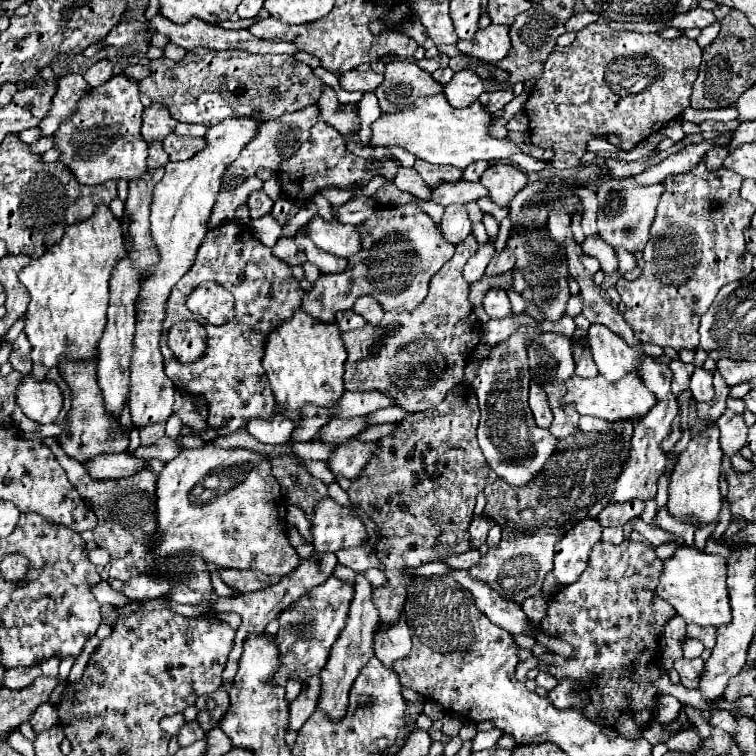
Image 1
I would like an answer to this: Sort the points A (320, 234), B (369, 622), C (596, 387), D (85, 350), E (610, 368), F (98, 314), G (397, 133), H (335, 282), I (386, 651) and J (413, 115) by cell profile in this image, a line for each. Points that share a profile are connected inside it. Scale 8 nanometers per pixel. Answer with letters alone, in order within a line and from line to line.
A
B
C
D F
E
G J
H
I

